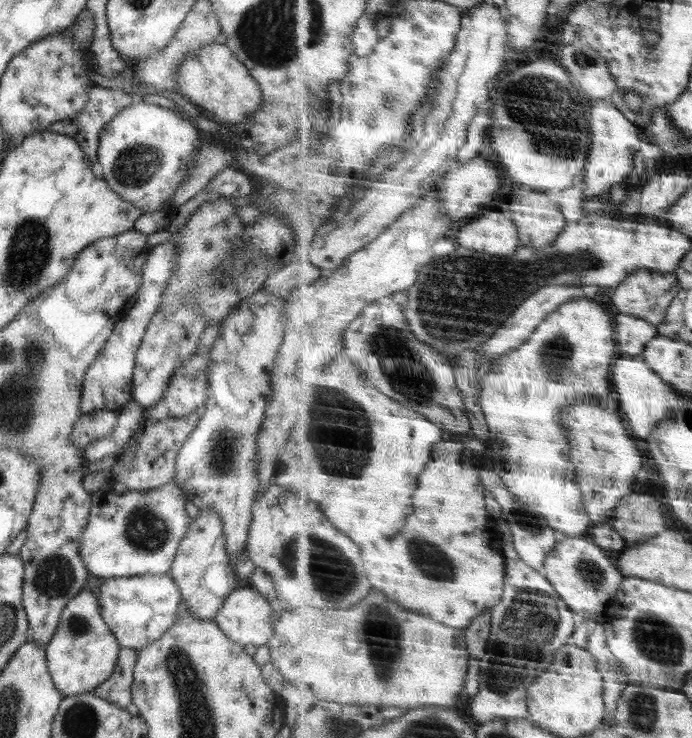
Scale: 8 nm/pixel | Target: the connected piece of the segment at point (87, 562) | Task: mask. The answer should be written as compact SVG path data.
M176 482L145 491L128 489L125 493L117 493L108 485L90 495L89 519L80 542L80 556L88 572L105 579L170 572L180 542L193 522L184 509L186 498Z

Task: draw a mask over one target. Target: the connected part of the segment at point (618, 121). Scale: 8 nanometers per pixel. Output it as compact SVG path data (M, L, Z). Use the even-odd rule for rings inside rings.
M611 98L598 99L594 102L592 109L594 142L590 154L590 164L588 164L588 174L586 174L586 178L588 178L586 200L612 190L616 184L624 182L628 174L632 174L636 152L642 146L642 138L639 135L642 129L638 124L632 122Z

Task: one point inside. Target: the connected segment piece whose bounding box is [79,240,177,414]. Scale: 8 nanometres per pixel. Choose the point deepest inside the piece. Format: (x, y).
(107, 384)

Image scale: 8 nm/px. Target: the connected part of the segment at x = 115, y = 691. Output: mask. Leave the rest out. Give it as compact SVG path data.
M120 648L117 656L117 667L107 680L93 690L98 698L103 698L120 708L132 702L133 668L137 659L137 649Z

